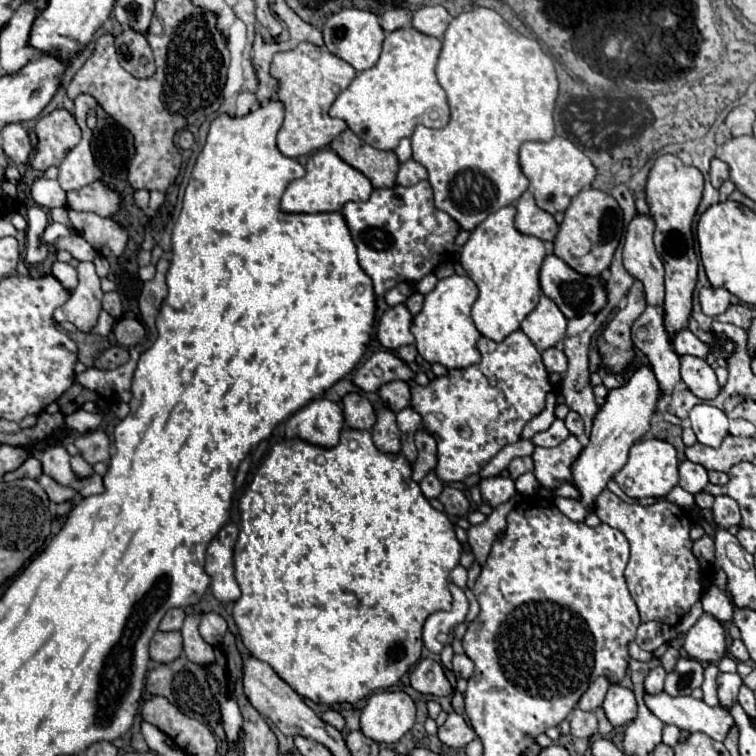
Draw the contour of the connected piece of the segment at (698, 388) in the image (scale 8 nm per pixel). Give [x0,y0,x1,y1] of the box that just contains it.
[681,356,719,400]

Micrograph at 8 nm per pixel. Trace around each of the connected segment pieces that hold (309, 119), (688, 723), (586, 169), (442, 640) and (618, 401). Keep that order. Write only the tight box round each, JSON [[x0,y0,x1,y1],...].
[[271,42,355,158],[643,690,733,742],[519,136,597,214],[423,584,469,654],[555,366,661,522]]

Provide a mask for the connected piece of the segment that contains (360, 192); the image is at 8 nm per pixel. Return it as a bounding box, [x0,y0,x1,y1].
[281,148,373,214]

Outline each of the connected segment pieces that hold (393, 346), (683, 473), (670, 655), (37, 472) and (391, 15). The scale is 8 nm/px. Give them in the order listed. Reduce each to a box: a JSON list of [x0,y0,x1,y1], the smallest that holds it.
[[377,304,415,352],[679,460,707,494],[661,648,679,672],[15,456,43,480],[381,8,411,32]]

